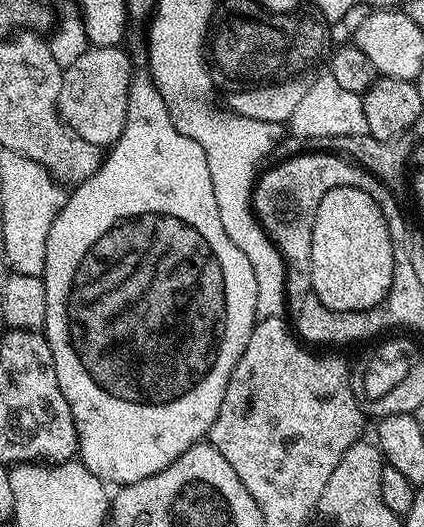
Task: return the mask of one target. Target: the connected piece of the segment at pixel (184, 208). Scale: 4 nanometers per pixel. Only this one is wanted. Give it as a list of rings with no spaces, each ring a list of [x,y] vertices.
[[[131,74],[130,84],[128,85],[128,105],[126,106],[126,128],[120,133],[118,140],[109,148],[108,154],[102,160],[102,168],[92,177],[88,177],[82,183],[77,184],[69,192],[66,203],[60,209],[60,213],[48,233],[44,282],[46,285],[44,334],[52,349],[56,381],[60,385],[60,393],[64,393],[64,401],[68,401],[74,424],[78,430],[78,455],[80,456],[80,462],[97,479],[101,479],[110,485],[125,485],[140,481],[144,477],[152,477],[156,473],[160,473],[168,465],[172,465],[172,461],[176,461],[176,457],[180,457],[186,450],[193,447],[195,443],[207,438],[210,427],[216,421],[216,413],[220,413],[220,401],[224,401],[224,389],[228,385],[232,369],[240,361],[240,357],[248,345],[248,337],[252,333],[254,324],[258,319],[258,314],[256,313],[256,276],[252,274],[252,265],[248,265],[248,257],[244,257],[244,253],[240,253],[240,249],[230,240],[228,233],[224,233],[224,224],[220,221],[220,209],[216,209],[216,193],[212,189],[212,173],[208,173],[208,157],[204,153],[204,149],[200,149],[200,145],[196,145],[196,141],[192,141],[192,137],[184,137],[184,133],[180,133],[174,128],[174,122],[168,113],[168,105],[164,101],[164,97],[160,97],[160,89],[156,89],[156,85],[149,74]]]

